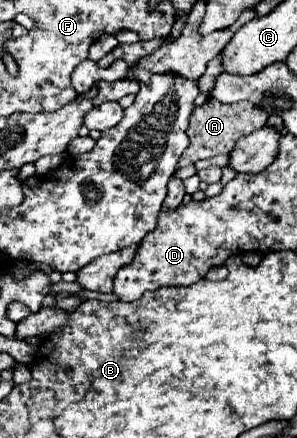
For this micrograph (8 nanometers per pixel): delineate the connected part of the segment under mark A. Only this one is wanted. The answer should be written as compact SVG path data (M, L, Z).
M209 101L205 105L197 107L193 111L193 117L191 117L191 123L189 123L189 129L187 129L191 143L185 149L185 153L181 155L179 167L187 167L187 165L199 161L199 159L209 159L209 157L215 157L219 153L233 151L235 143L241 137L253 133L255 129L263 127L265 123L267 123L267 113L261 111L255 105L237 105L237 103L225 105L221 101Z

